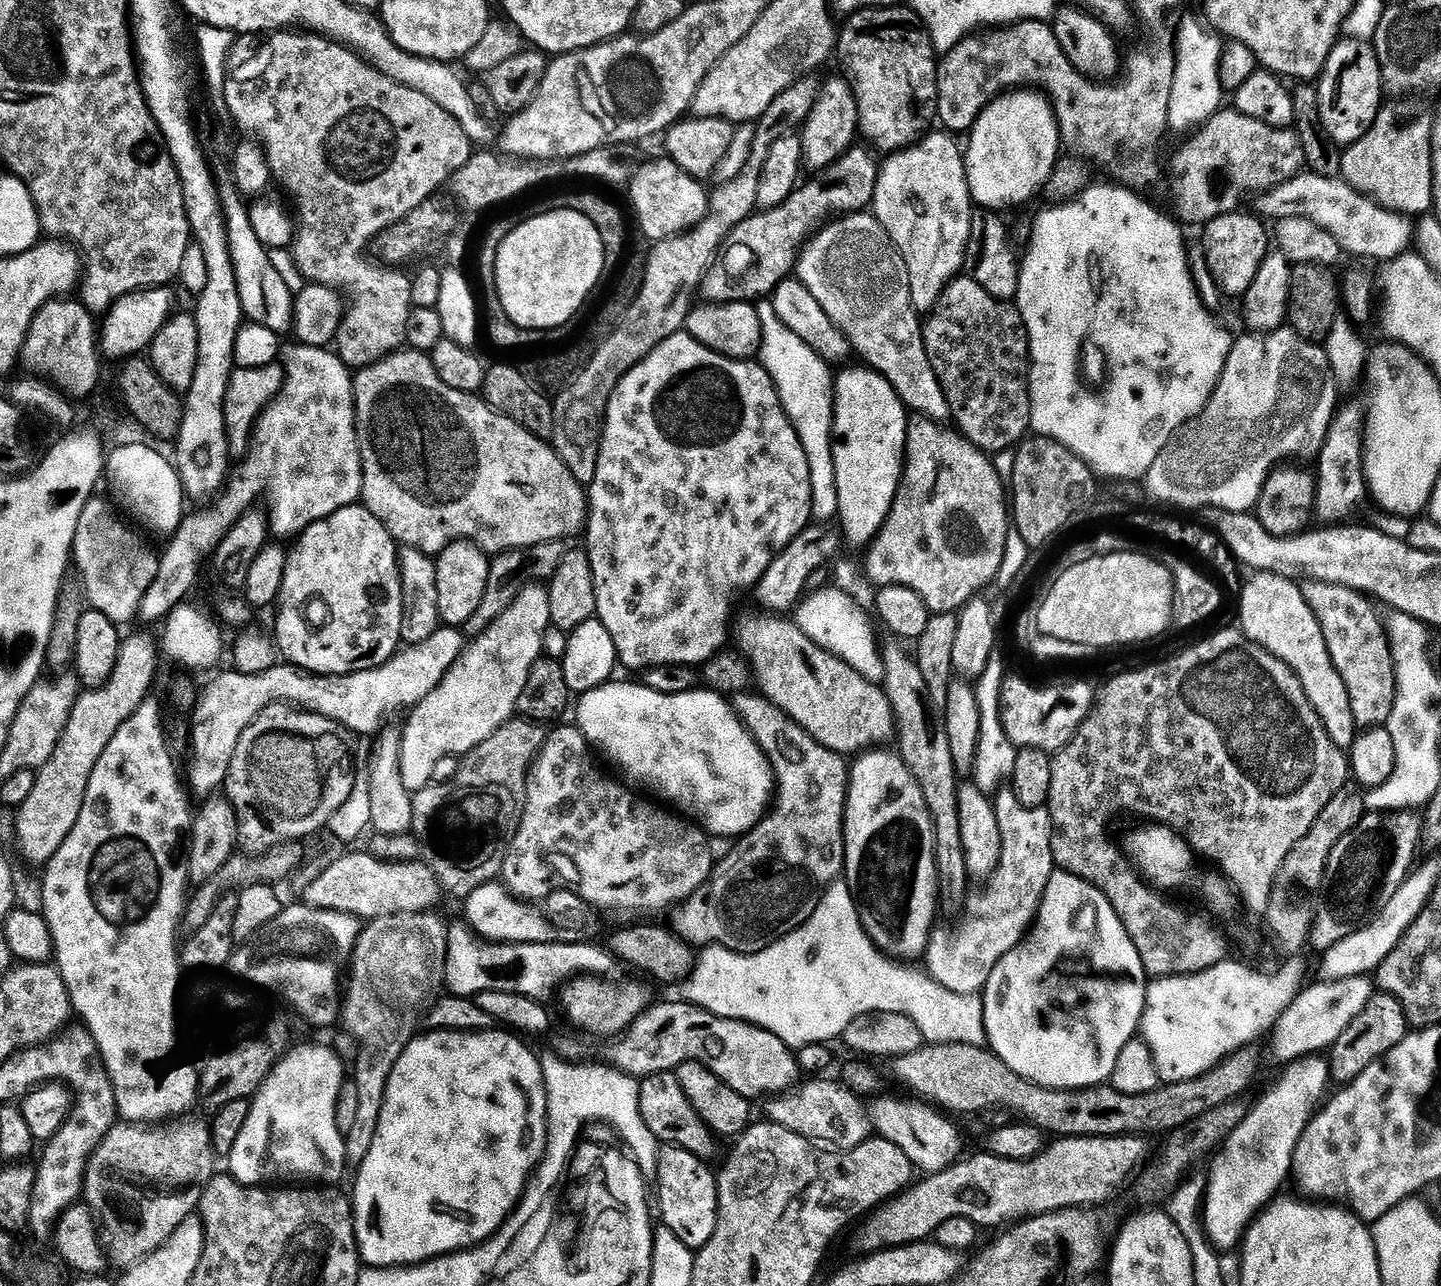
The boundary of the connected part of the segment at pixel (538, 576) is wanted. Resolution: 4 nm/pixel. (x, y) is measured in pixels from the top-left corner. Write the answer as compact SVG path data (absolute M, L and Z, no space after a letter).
M551 540L538 546L499 553L490 562L491 570L487 576L483 601L478 604L474 615L462 626L465 637L472 640L484 633L493 620L498 618L498 614L505 612L526 585L552 579L567 550L567 545L563 541Z

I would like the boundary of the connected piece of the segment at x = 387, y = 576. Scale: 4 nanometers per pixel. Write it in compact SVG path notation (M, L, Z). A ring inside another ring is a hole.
M359 503L352 504L348 508L338 510L334 514L330 514L326 518L322 518L318 522L314 522L308 529L301 532L295 537L294 543L290 551L287 553L285 562L285 576L282 578L278 606L280 613L276 616L276 634L274 633L274 643L278 649L279 655L283 657L289 665L295 665L296 668L305 672L316 673L319 676L332 675L350 675L354 672L369 671L371 668L382 666L391 656L395 655L401 647L402 641L402 618L403 618L403 588L400 581L400 558L398 555L398 545L392 536L386 530L386 526L382 526L382 522L378 522L378 518L374 518L374 514L370 514L370 510L361 506ZM312 604L312 608L317 612L316 620L320 625L317 628L308 628L308 624L304 619L307 618L308 607Z

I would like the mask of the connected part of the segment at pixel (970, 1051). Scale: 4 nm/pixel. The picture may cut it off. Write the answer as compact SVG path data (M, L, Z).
M930 1044L914 1050L914 1054L897 1056L891 1061L892 1076L904 1088L913 1092L913 1097L943 1110L945 1113L961 1112L964 1116L972 1116L975 1112L988 1112L991 1108L1005 1108L1013 1112L1013 1117L1027 1122L1041 1133L1052 1138L1066 1136L1138 1136L1148 1132L1167 1134L1183 1128L1192 1120L1197 1120L1202 1114L1214 1110L1231 1100L1241 1099L1244 1091L1256 1080L1256 1071L1260 1068L1260 1052L1256 1046L1238 1049L1225 1057L1208 1072L1190 1081L1177 1084L1164 1084L1155 1088L1150 1094L1122 1094L1110 1086L1099 1088L1078 1088L1063 1090L1061 1088L1043 1088L1010 1070L1002 1058L998 1058L987 1047L970 1046L969 1044Z

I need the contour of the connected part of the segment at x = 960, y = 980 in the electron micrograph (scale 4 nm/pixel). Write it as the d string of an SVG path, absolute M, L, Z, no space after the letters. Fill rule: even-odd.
M1012 790L1004 791L997 791L994 796L996 817L1002 834L1002 854L998 866L977 892L969 894L968 901L964 904L964 917L960 920L960 929L952 933L937 927L929 936L922 957L923 967L932 980L956 996L975 996L983 993L990 974L994 974L994 966L998 966L998 962L1002 962L1002 958L1006 958L1006 954L1010 954L1010 950L1014 950L1014 946L1018 946L1028 935L1040 909L1046 882L1050 882L1054 871L1054 829L1047 807L1027 809L1026 806L1022 806Z

